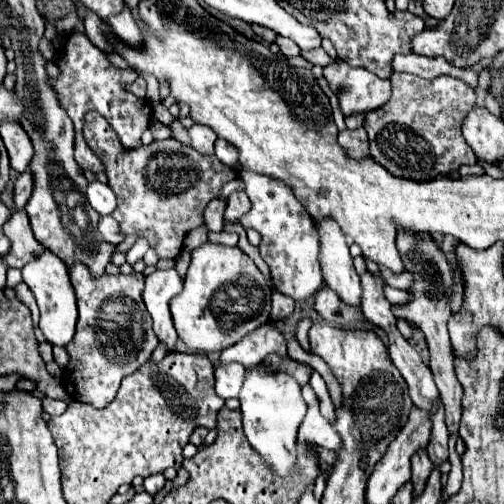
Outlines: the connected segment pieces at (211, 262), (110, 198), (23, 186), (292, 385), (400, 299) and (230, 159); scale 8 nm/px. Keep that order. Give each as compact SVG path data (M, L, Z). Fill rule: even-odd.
M207 241L191 253L183 291L169 301L169 309L175 331L189 349L203 355L221 353L269 321L271 287L257 265L239 247Z
M93 181L87 187L87 199L91 203L91 207L99 213L99 215L111 215L113 209L117 207L117 199L115 193L111 191L109 185L101 183L101 181Z
M29 171L21 173L15 183L15 205L17 209L23 209L33 193L33 175Z
M263 363L255 367L247 367L245 381L239 393L243 427L251 447L261 453L261 457L273 467L273 471L281 477L293 473L295 465L295 443L297 429L307 413L307 403L301 397L299 383L285 371L273 371Z
M385 285L385 297L395 305L395 303L405 303L409 301L409 291L401 291L401 289L393 289L389 285Z
M217 139L215 141L215 155L229 167L233 169L239 169L239 161L237 161L237 147L233 147L229 141L225 139Z

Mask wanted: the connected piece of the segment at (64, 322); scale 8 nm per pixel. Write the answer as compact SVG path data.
M43 253L35 261L23 267L23 281L29 285L29 289L35 293L37 305L41 309L41 321L39 329L43 331L45 339L51 345L65 347L73 335L75 335L75 323L77 323L77 303L75 303L75 291L69 281L69 269L67 265L53 253Z

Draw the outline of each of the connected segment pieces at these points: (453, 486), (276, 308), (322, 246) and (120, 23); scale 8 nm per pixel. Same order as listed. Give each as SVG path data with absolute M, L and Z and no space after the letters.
M458 434L449 436L449 463L451 463L451 471L449 471L449 479L447 479L447 494L449 496L459 492L463 481L461 457L455 451L455 441L458 437Z
M273 289L273 311L271 311L271 319L279 319L279 317L287 317L293 313L293 299L285 297L283 293L279 293L277 289Z
M333 219L315 221L315 229L319 235L319 263L325 283L347 305L359 305L361 285L345 243L345 235Z
M125 7L125 13L107 17L105 23L111 27L113 35L115 35L121 43L129 45L131 49L143 49L145 41L143 41L143 37L141 37L141 31L139 31L137 25L135 25L135 19L133 19L129 7Z

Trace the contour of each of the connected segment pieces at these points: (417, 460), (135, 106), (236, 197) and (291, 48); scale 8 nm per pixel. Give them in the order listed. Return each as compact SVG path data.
M417 451L411 457L411 483L413 483L413 497L419 497L425 491L425 483L433 471L433 463L427 457L427 451Z
M73 31L73 33L67 35L65 47L63 47L59 59L57 59L57 67L61 69L61 71L59 71L59 77L57 77L57 79L49 79L49 83L51 83L53 91L57 93L57 99L59 99L61 107L67 111L67 115L71 117L71 121L73 121L73 125L75 125L75 161L77 161L77 165L79 165L83 171L101 173L101 171L105 171L105 165L103 165L103 161L87 147L87 143L85 143L85 139L83 139L83 133L81 133L81 125L83 125L85 113L87 113L87 111L99 111L99 113L109 121L109 125L115 127L115 131L117 131L117 135L119 135L119 139L121 139L123 149L137 149L137 147L141 145L141 133L147 129L147 125L149 125L149 121L151 121L153 109L151 109L151 105L149 105L145 99L135 97L131 91L127 91L127 89L123 87L123 85L131 85L131 83L137 79L137 75L135 75L133 71L129 71L129 69L117 69L117 67L107 59L107 55L105 55L101 49L97 49L97 47L87 39L85 33Z
M237 191L233 195L229 195L229 203L227 203L227 209L225 209L225 215L223 219L229 221L229 223L239 223L239 219L251 209L251 201L247 197L245 191Z
M275 37L273 43L279 45L279 51L281 51L285 57L299 57L299 53L301 53L301 51L297 49L297 45L295 45L293 41L285 39L285 37Z

